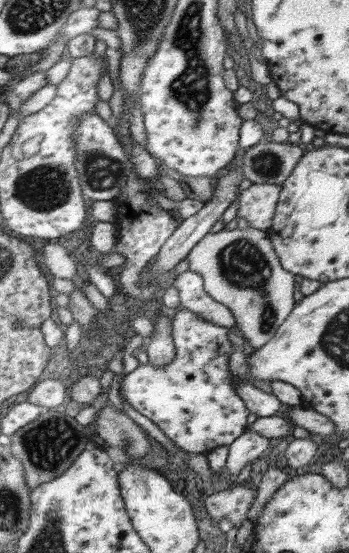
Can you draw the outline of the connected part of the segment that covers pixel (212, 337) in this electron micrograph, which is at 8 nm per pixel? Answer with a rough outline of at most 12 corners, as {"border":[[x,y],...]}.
{"border":[[178,308],[177,353],[124,376],[123,398],[184,452],[249,430],[235,347]]}

